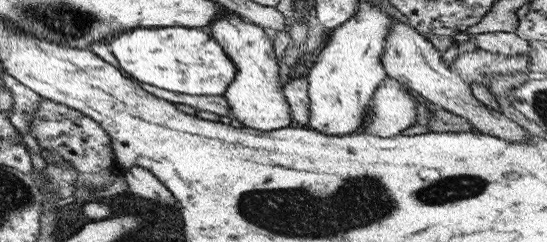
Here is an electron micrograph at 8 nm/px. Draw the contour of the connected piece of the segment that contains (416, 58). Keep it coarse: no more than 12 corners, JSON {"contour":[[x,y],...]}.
{"contour":[[390,17],[380,63],[429,106],[510,143],[528,132],[474,99],[421,32]]}

